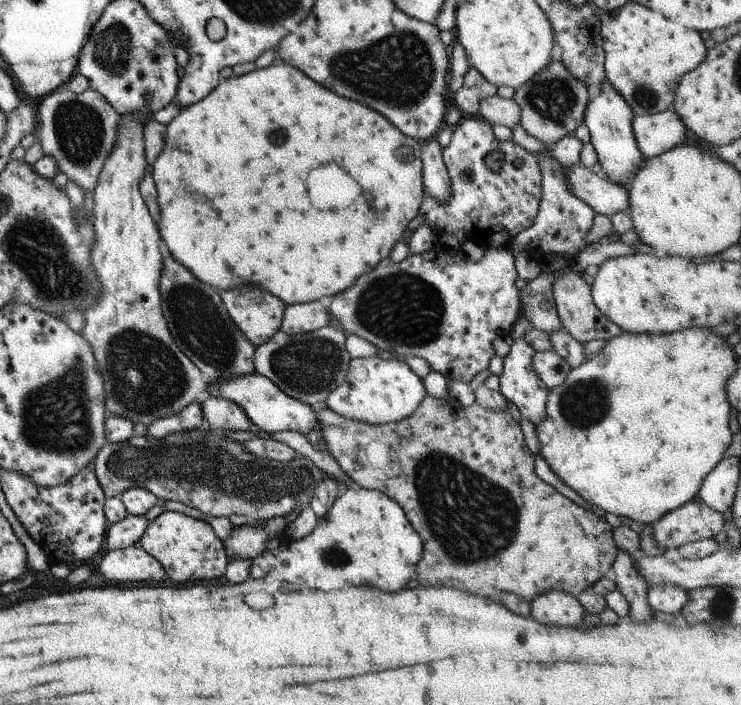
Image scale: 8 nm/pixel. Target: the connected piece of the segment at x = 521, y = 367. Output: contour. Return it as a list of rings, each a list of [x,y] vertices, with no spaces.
[[[521,338],[513,340],[508,353],[502,358],[502,371],[498,376],[498,391],[512,402],[522,418],[527,422],[538,425],[546,416],[545,403],[548,389],[537,378],[532,367],[534,350]]]

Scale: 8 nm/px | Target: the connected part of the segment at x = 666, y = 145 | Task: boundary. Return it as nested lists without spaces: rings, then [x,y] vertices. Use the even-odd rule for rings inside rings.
[[[673,109],[642,117],[634,116],[632,131],[637,148],[645,159],[692,140]]]

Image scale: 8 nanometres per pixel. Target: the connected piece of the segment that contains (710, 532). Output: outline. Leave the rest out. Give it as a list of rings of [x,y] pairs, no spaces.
[[[695,498],[666,512],[651,526],[655,544],[665,551],[701,539],[713,539],[723,528],[723,517]]]

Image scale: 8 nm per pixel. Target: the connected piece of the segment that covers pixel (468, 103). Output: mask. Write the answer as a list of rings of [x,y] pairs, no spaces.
[[[469,67],[465,73],[461,88],[454,94],[457,108],[463,116],[478,116],[478,104],[481,99],[495,95],[496,86],[487,82],[477,70]]]

